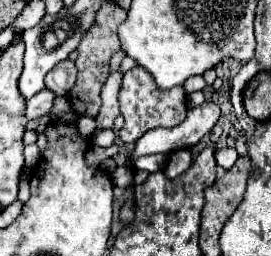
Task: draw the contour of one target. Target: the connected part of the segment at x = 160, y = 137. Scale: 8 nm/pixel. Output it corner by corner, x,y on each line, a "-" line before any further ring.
204,102
202,105
187,112
187,118
169,130
157,128
149,130
141,140
135,144
133,158
145,156
145,154
167,154
169,150
189,148
195,146
205,132
213,128
220,117
220,108
212,102

